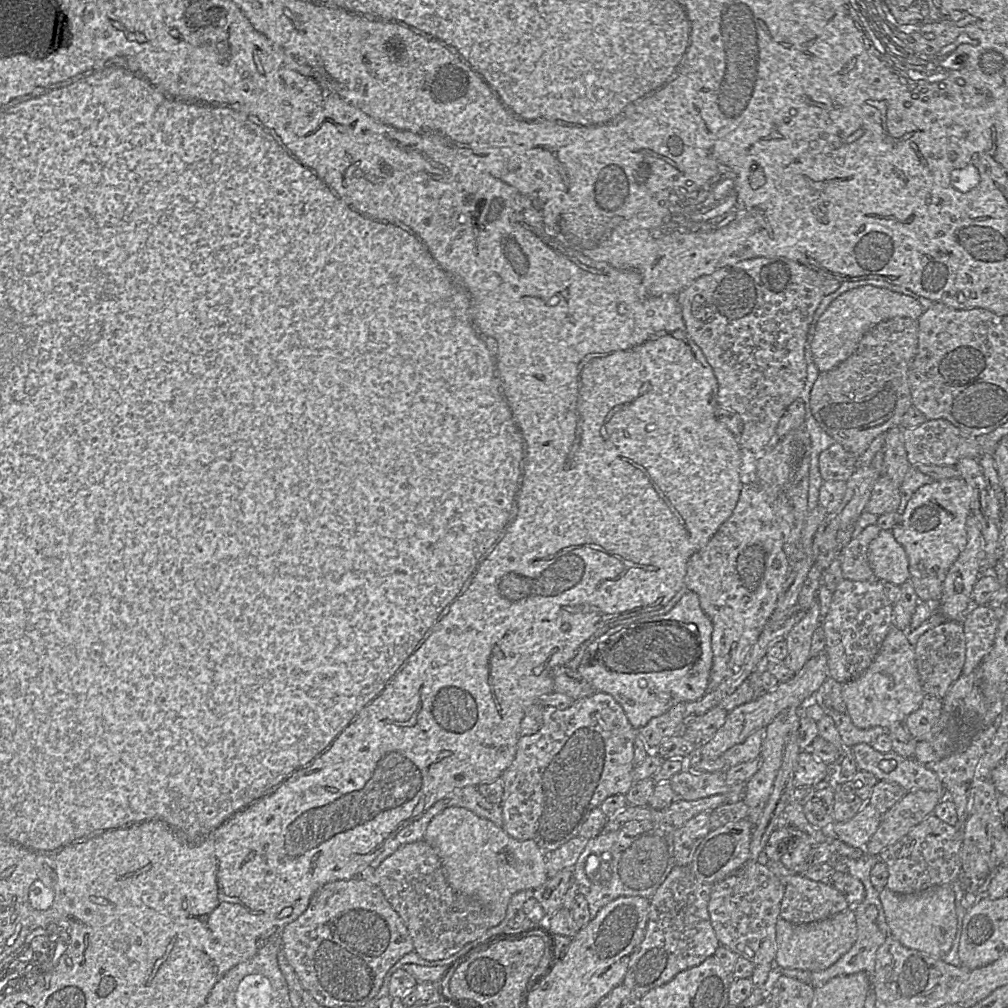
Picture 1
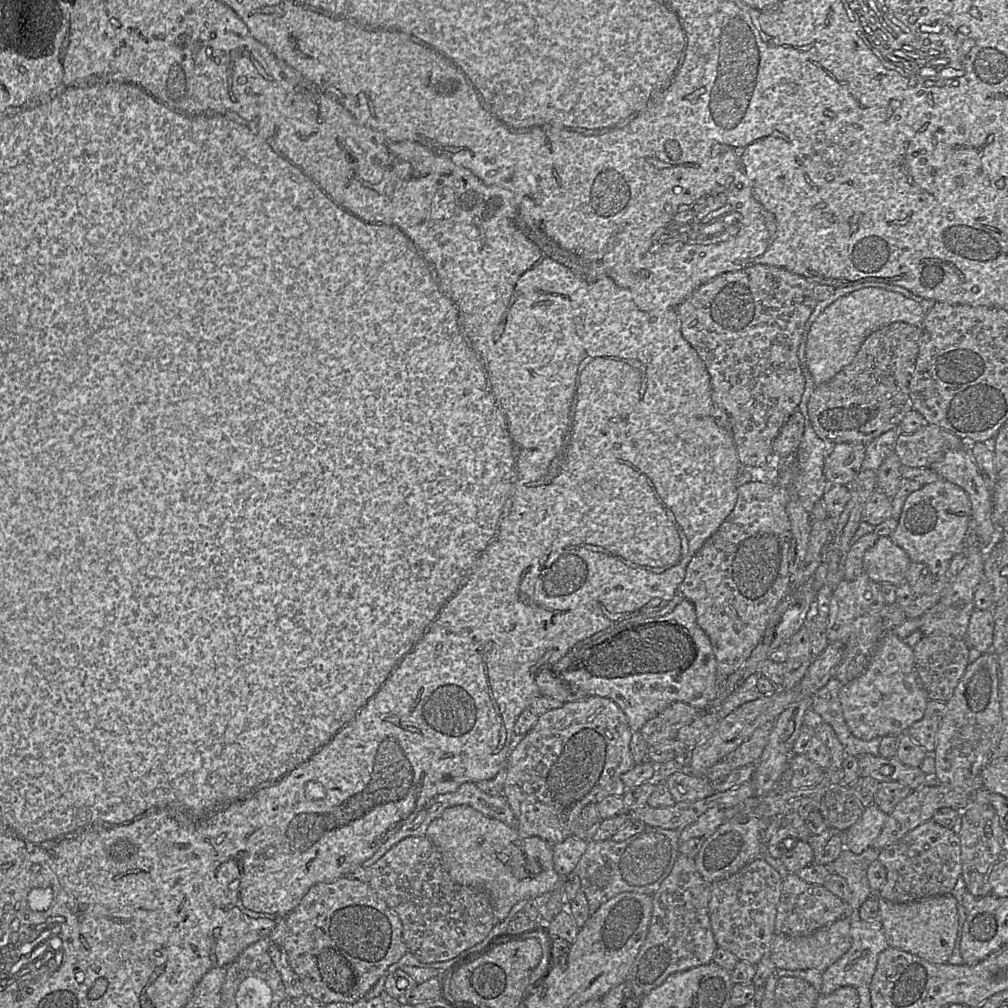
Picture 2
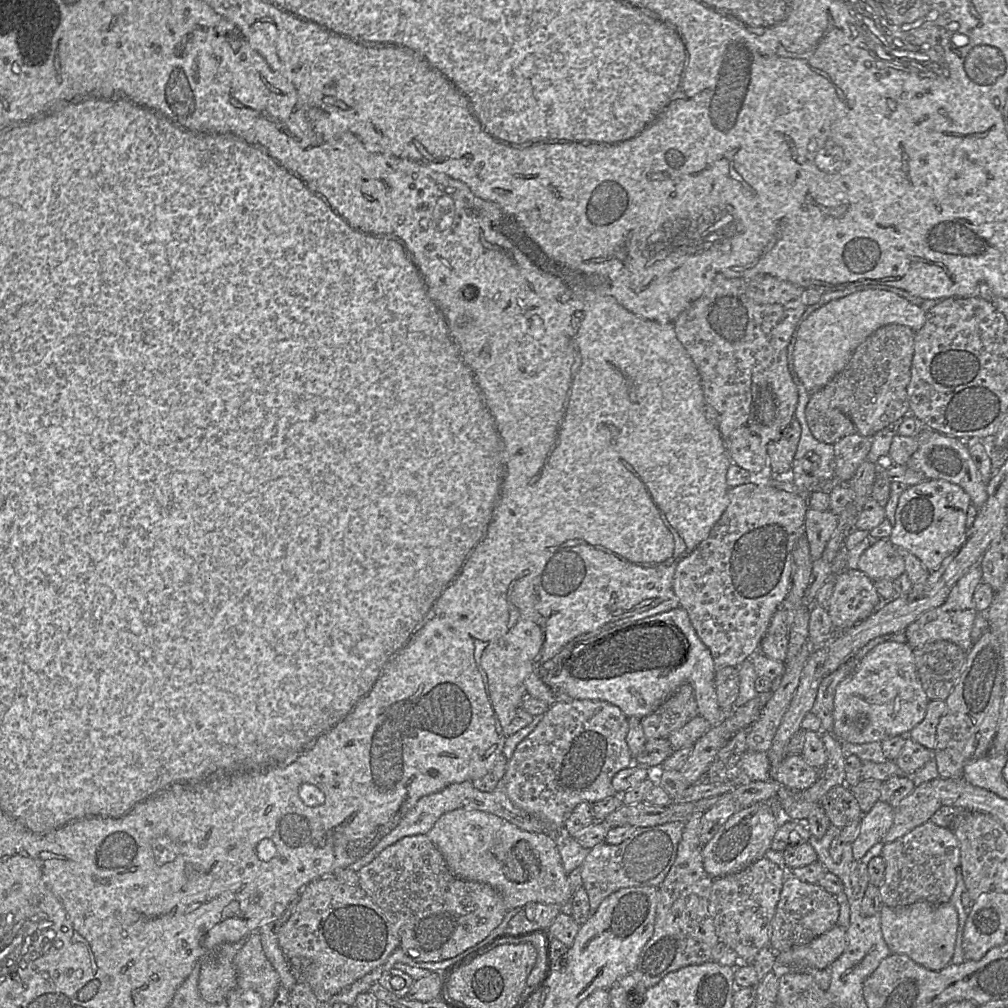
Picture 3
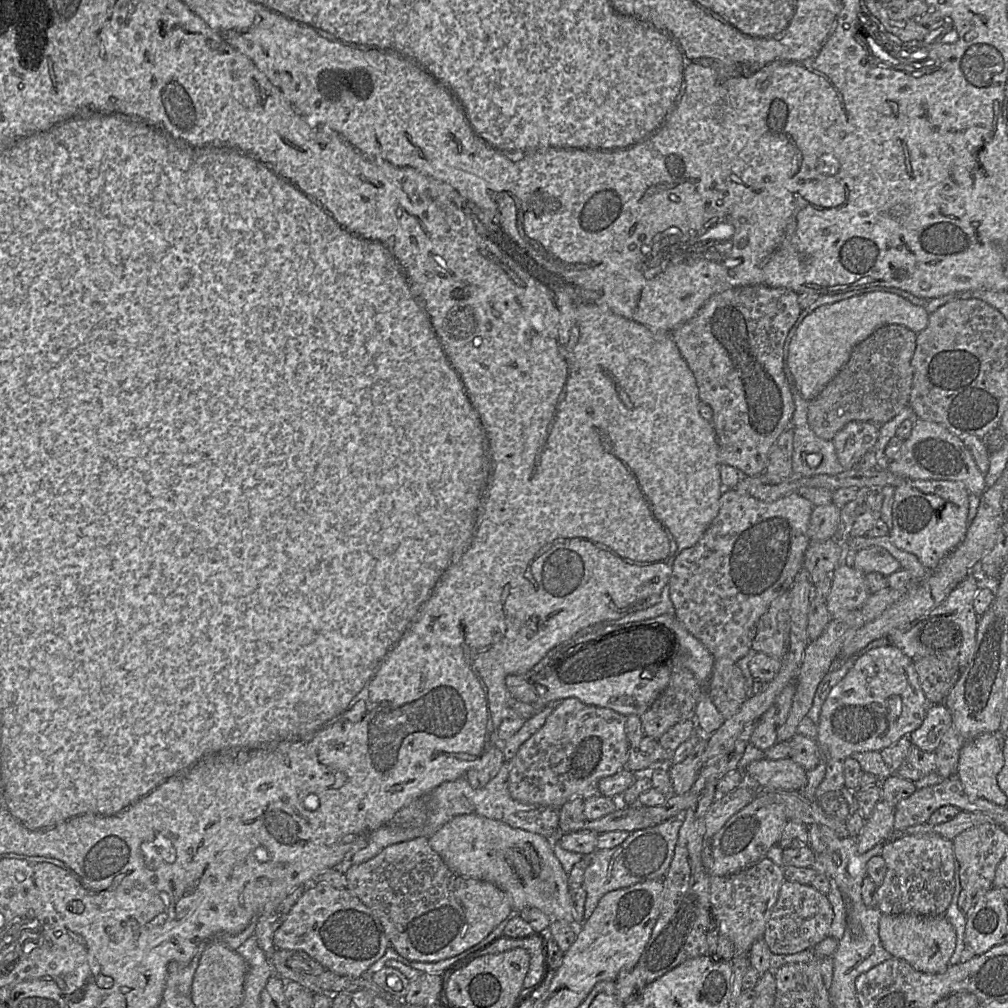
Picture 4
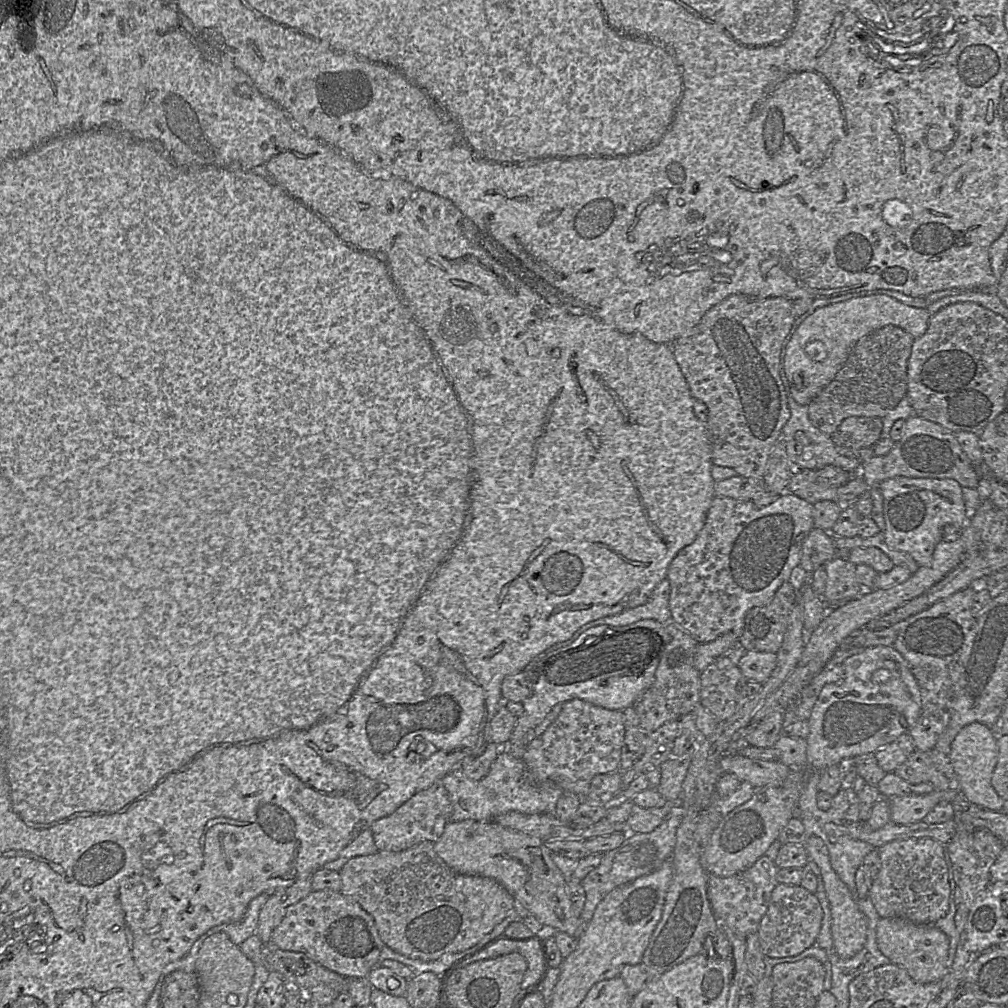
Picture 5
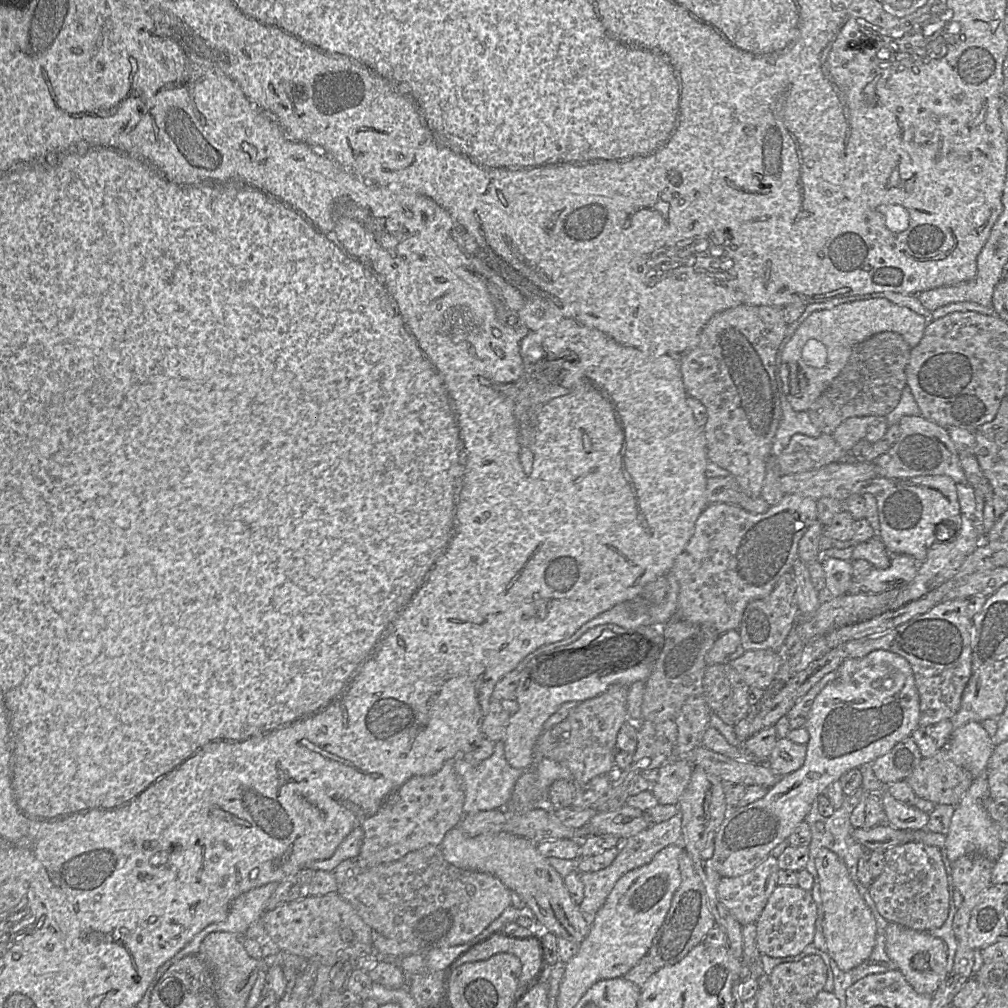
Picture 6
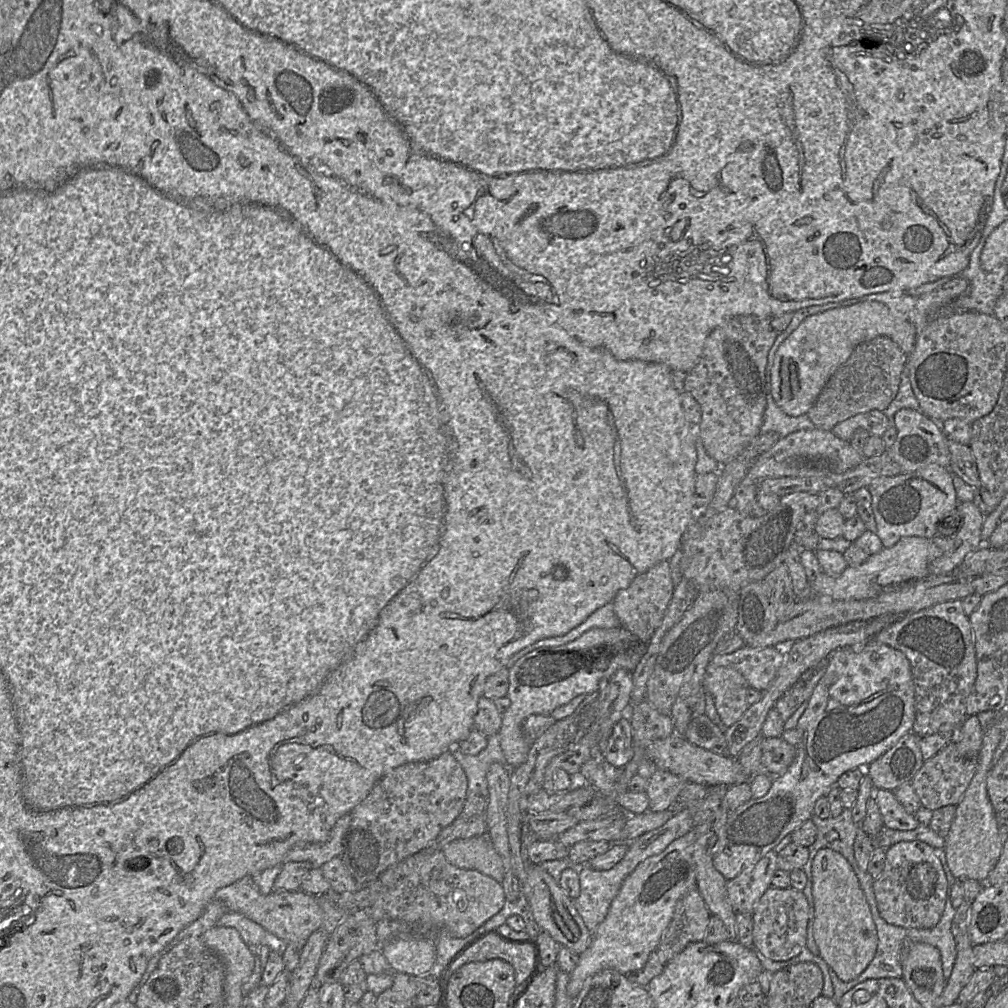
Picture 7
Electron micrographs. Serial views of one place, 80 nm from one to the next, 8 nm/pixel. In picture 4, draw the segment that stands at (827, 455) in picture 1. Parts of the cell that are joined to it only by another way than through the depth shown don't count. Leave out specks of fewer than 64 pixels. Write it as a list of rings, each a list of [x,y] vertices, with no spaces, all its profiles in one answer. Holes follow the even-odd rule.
[[[852,421],[833,438],[836,454],[845,470],[853,469],[864,454],[873,450],[879,426],[870,422]]]

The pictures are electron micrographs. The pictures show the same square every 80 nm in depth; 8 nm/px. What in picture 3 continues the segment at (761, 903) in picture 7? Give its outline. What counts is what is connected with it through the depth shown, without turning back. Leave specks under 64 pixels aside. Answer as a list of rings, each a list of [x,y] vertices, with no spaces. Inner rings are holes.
[[[786,874],[770,928],[770,947],[775,953],[805,945],[832,929],[839,917],[836,897],[818,884],[811,884]]]

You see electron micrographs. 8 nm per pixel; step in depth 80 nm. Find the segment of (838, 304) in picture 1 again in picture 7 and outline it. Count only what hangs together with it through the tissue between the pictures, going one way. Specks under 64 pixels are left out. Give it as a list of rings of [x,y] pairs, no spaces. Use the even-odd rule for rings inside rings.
[[[864,301],[808,316],[775,353],[770,368],[770,395],[776,405],[788,416],[807,414],[826,383],[848,360],[855,347],[878,336],[890,338],[903,352],[911,354],[918,332],[911,322],[894,316],[886,305],[876,301]]]

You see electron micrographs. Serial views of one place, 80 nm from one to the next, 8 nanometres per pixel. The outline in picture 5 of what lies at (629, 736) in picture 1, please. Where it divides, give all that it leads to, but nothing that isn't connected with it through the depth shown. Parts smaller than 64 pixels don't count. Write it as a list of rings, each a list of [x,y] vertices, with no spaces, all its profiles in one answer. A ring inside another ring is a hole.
[[[573,699],[565,702],[554,722],[528,744],[522,759],[531,781],[553,782],[584,800],[594,776],[620,771],[625,731],[623,711]]]

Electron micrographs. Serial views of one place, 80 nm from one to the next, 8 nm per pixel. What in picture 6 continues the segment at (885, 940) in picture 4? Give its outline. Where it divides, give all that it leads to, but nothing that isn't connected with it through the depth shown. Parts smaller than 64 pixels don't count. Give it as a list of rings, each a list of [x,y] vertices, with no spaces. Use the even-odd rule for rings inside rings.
[[[894,922],[887,925],[885,938],[887,955],[913,989],[919,994],[933,995],[948,974],[948,948],[944,940],[927,931],[914,930]]]

